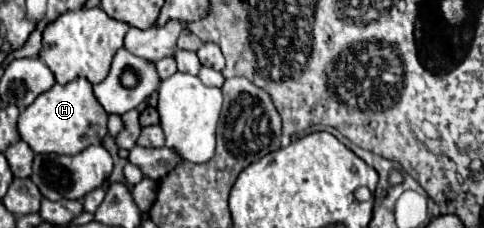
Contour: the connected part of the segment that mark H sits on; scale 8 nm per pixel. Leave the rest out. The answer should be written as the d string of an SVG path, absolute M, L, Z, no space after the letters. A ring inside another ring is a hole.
M75 78L67 84L55 84L39 94L19 116L19 134L37 154L79 154L91 144L101 144L107 134L107 114L101 110L87 78Z

